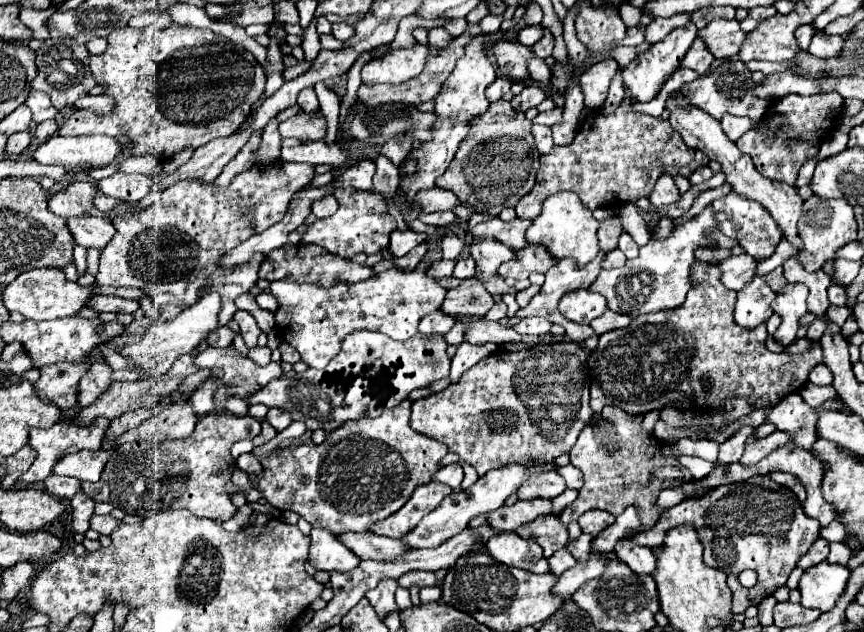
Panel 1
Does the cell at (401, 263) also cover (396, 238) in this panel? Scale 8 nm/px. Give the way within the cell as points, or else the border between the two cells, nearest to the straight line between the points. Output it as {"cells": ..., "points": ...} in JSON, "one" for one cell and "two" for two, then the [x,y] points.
{"cells":"two","points":[[394,258],[404,257],[405,255],[409,254],[409,251],[412,251],[415,247],[417,247],[417,245],[422,245],[423,243],[430,241]]}

